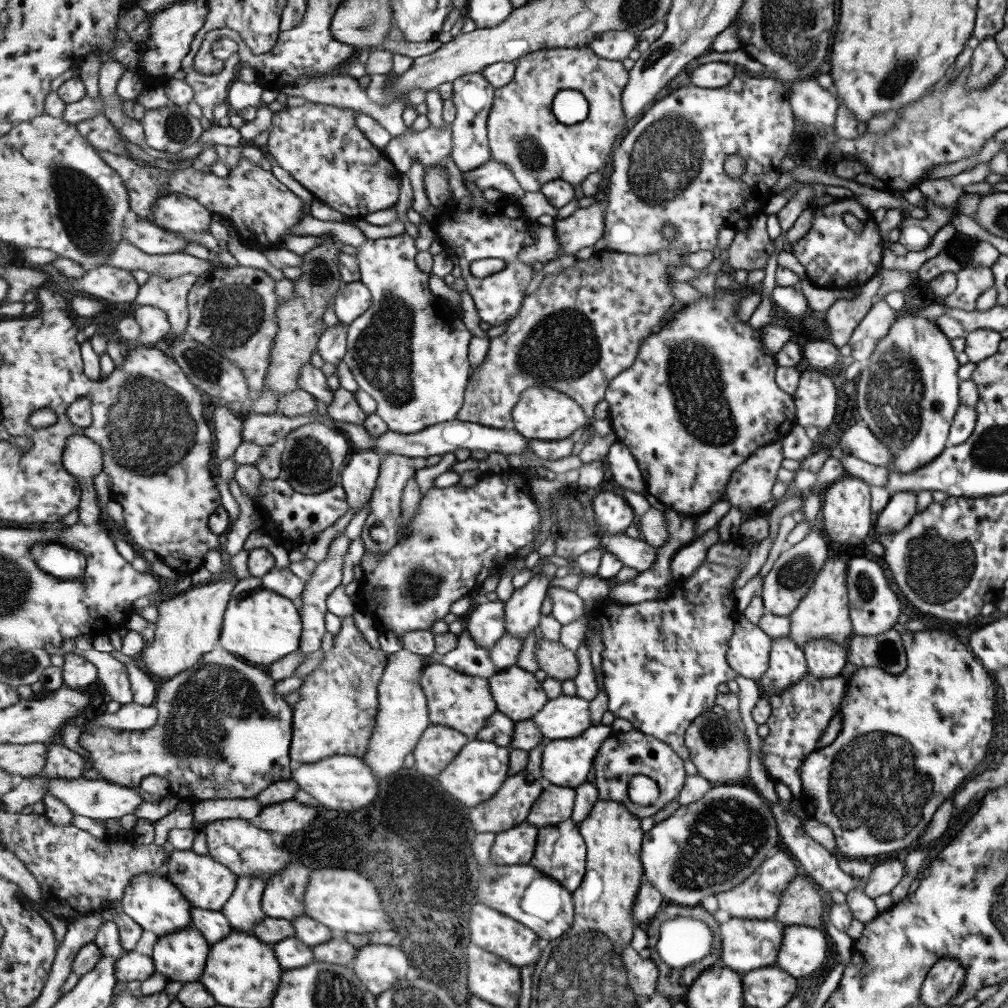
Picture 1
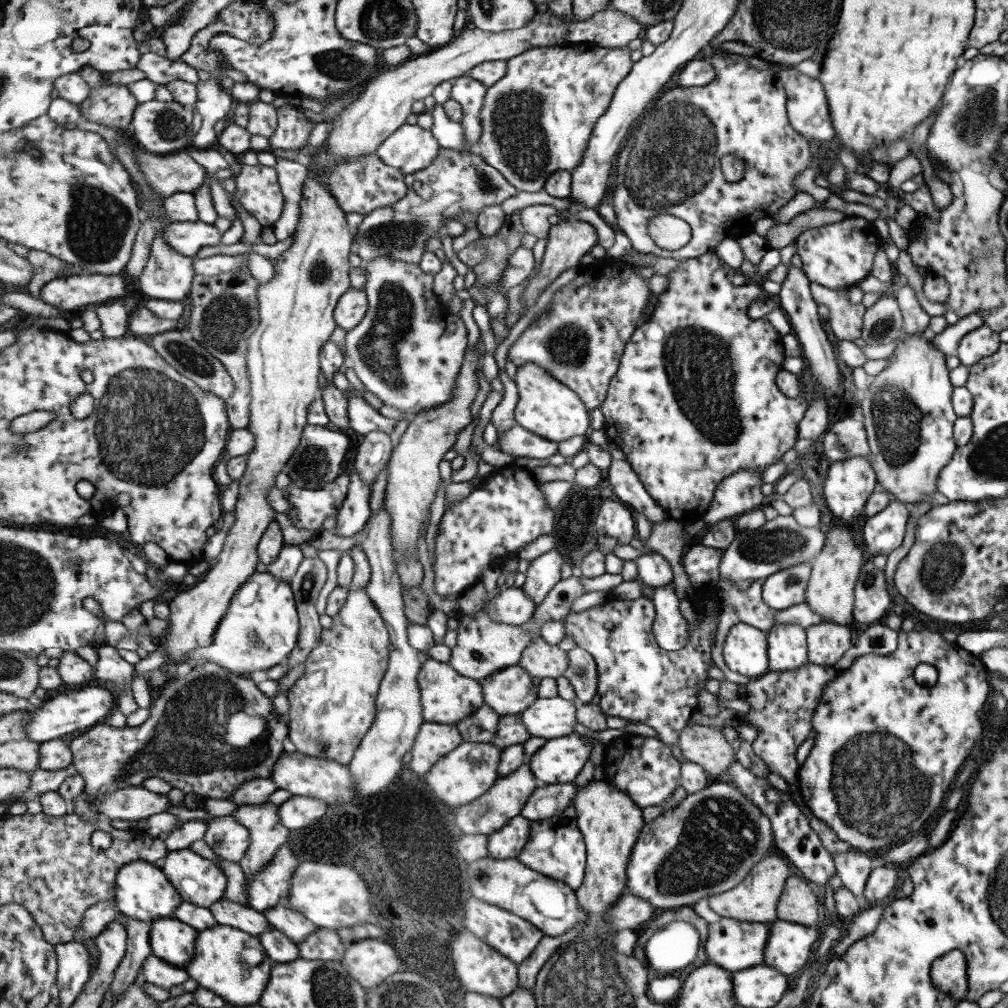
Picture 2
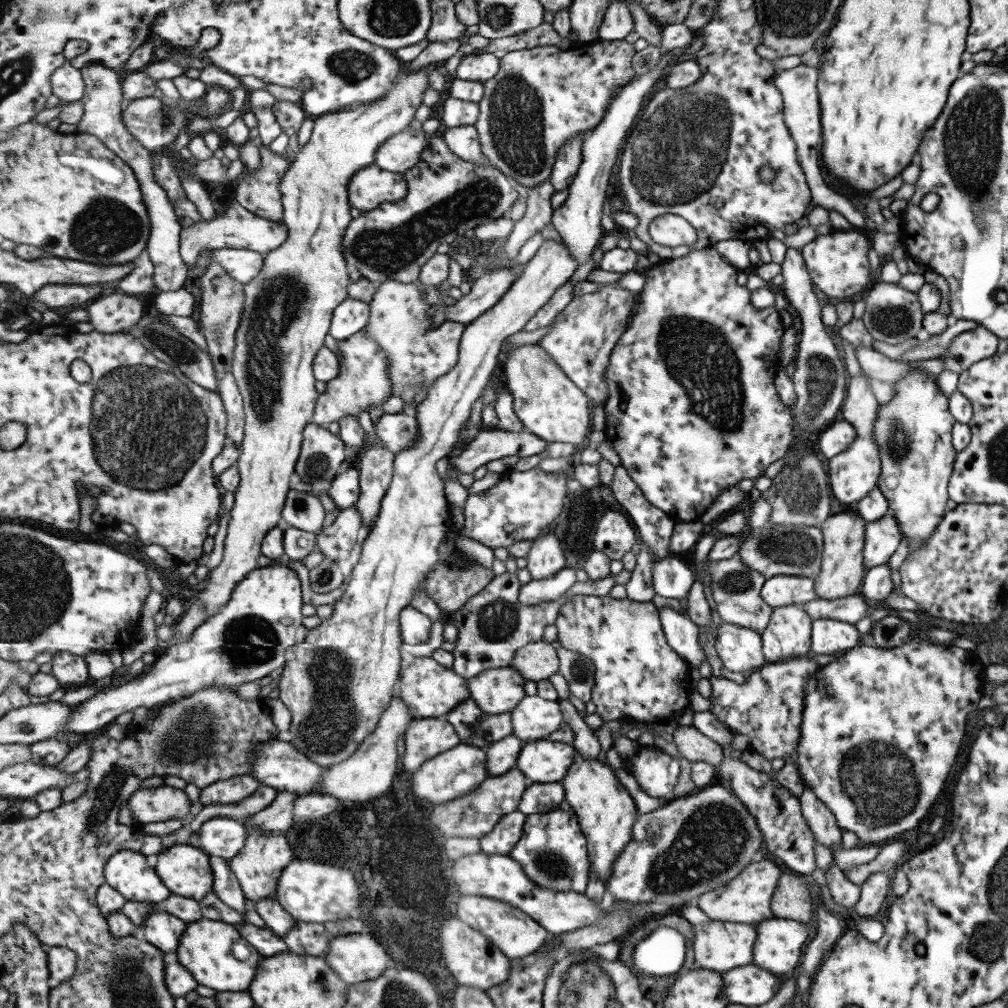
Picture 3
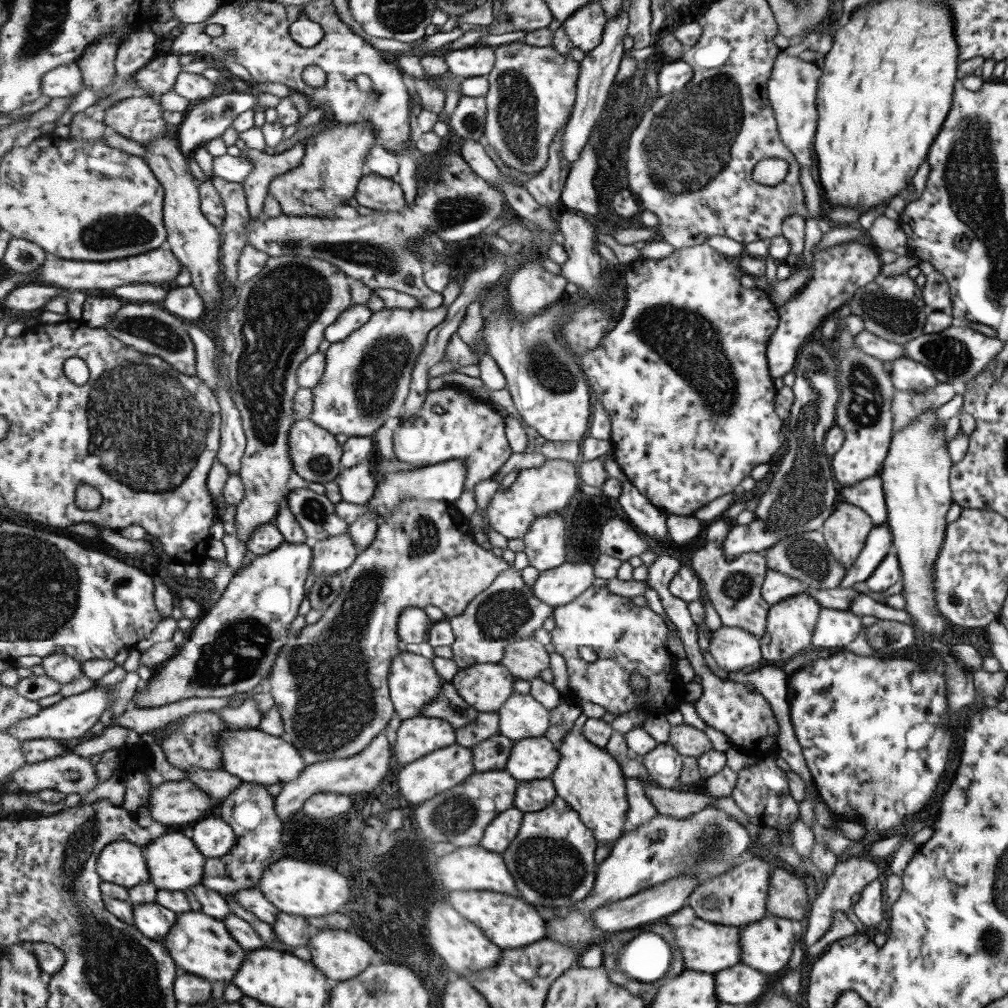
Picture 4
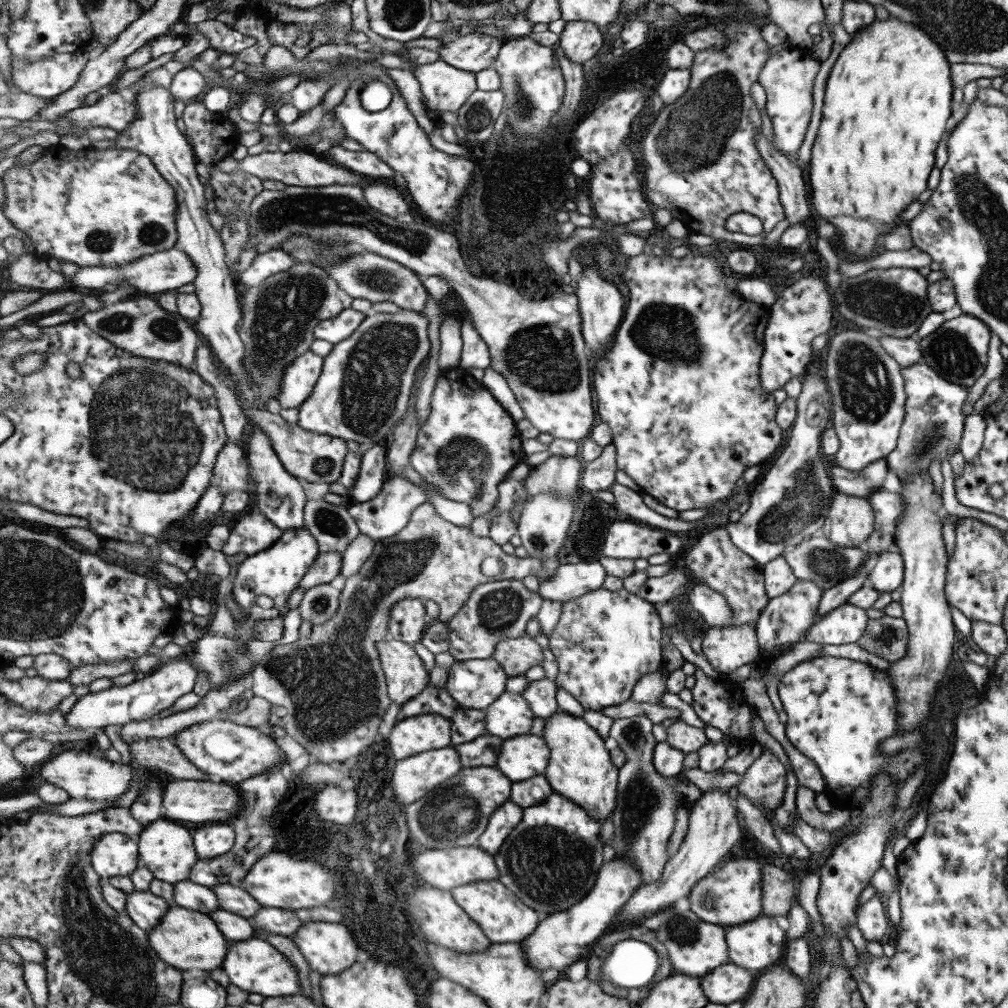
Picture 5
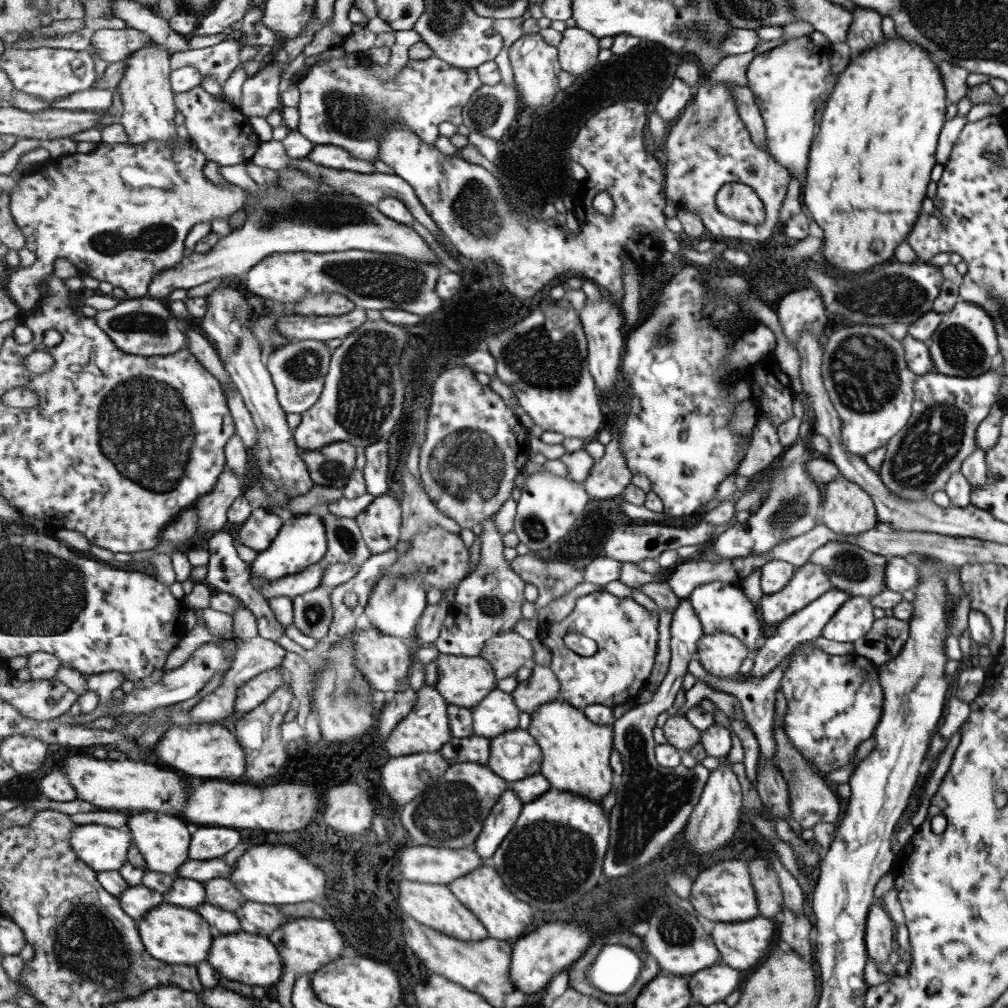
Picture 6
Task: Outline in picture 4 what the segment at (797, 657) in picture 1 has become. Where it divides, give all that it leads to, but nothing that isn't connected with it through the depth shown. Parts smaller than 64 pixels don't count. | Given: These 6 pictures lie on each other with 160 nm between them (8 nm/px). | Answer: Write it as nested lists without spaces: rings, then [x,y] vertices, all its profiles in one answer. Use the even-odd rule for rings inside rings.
[[[807,590],[770,605],[761,638],[761,654],[765,660],[785,660],[811,648],[811,633],[823,604],[810,597]]]

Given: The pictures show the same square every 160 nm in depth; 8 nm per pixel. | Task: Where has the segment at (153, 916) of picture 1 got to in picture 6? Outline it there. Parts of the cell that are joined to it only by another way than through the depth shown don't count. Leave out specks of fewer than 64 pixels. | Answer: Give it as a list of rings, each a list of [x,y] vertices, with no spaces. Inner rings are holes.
[[[78,824],[72,830],[73,851],[97,872],[121,870],[129,862],[132,835],[102,824]]]

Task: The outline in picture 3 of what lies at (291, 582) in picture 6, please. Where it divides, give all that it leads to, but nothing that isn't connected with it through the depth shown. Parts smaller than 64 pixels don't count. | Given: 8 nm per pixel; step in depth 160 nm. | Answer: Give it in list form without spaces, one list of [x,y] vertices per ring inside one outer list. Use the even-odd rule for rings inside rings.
[[[357,506],[343,509],[331,526],[317,534],[319,550],[326,560],[347,560],[351,558],[353,548],[357,548],[357,542],[362,540],[363,533],[362,516]]]

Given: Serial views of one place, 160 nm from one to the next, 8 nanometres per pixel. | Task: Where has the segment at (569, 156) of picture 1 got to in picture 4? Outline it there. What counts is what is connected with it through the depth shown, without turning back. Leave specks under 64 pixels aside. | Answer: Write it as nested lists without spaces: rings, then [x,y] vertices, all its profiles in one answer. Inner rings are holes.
[[[523,41],[500,45],[496,49],[496,68],[488,74],[490,91],[486,94],[489,105],[484,143],[495,148],[499,159],[509,168],[525,175],[535,175],[548,168],[551,144],[556,134],[568,125],[576,106],[580,78],[579,57],[567,58],[553,45],[531,46]]]

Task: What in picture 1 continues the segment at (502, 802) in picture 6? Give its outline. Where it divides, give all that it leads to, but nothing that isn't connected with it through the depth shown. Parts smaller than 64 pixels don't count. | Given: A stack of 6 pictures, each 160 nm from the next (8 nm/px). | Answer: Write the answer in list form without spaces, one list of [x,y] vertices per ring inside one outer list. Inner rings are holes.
[[[529,822],[497,833],[492,848],[492,864],[499,866],[531,865],[537,852],[540,829]]]

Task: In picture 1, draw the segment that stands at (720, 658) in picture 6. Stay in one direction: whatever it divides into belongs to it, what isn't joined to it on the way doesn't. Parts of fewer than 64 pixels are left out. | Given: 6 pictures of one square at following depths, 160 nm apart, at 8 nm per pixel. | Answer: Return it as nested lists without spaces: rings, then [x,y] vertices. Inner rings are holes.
[[[743,614],[735,621],[735,630],[729,642],[729,666],[737,671],[739,676],[757,682],[768,669],[767,654],[770,653],[772,640]]]

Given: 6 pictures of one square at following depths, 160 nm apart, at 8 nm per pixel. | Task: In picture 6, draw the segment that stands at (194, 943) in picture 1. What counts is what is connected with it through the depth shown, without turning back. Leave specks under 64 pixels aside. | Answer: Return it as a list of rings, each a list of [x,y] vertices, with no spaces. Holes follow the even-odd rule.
[[[143,885],[130,886],[119,899],[125,913],[136,922],[141,922],[145,914],[151,913],[151,910],[159,908],[160,904],[164,903],[164,894]]]

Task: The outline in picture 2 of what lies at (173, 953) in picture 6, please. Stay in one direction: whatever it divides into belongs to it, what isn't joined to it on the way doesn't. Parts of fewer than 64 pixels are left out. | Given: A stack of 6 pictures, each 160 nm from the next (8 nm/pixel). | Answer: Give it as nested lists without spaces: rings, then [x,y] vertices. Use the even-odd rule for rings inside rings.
[[[217,924],[217,927],[198,934],[195,956],[187,971],[202,988],[217,992],[231,1004],[257,1004],[271,980],[272,966],[275,964],[262,949],[258,937],[233,926]]]

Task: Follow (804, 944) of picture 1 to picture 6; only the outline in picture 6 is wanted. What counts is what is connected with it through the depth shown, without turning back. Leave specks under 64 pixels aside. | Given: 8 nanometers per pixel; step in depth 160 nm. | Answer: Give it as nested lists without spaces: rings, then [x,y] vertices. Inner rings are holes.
[[[753,918],[747,922],[719,922],[713,928],[713,938],[721,946],[723,962],[747,970],[765,958],[773,944],[775,928],[767,918]]]

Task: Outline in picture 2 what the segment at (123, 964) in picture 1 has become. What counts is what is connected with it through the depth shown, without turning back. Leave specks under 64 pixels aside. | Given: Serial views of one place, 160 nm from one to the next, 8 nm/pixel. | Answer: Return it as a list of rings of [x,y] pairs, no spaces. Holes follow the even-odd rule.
[[[151,955],[141,970],[140,977],[147,983],[151,983],[164,989],[165,991],[175,988],[175,986],[185,985],[189,981],[188,971],[170,962]]]

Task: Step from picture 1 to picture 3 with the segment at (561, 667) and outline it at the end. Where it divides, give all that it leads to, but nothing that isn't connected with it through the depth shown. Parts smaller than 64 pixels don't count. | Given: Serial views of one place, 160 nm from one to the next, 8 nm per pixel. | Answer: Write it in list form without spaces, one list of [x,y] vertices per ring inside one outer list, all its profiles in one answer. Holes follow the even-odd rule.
[[[543,640],[533,642],[517,651],[512,666],[519,670],[527,680],[550,679],[554,674],[560,672],[557,648]]]

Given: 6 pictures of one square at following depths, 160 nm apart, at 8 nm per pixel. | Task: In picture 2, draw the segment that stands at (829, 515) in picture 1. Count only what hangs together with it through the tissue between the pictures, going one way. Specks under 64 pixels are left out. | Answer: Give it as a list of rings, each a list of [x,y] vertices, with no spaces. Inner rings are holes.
[[[862,456],[830,461],[822,487],[829,512],[839,520],[837,525],[843,526],[849,526],[850,522],[855,522],[863,514],[867,498],[878,488],[872,464],[867,457]]]

